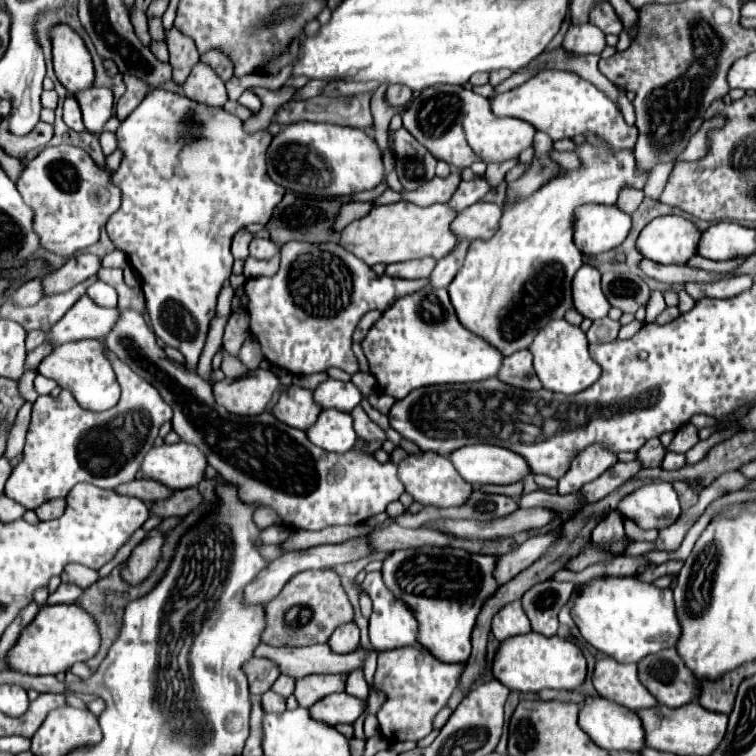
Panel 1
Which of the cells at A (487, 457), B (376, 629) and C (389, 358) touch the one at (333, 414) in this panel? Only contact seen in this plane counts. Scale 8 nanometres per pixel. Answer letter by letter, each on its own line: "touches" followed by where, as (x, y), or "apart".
A: apart
B: apart
C: apart

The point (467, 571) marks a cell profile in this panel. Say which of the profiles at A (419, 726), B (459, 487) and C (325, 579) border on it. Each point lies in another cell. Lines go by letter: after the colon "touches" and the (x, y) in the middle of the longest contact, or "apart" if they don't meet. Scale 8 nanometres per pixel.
A: touches (440, 659)
B: apart
C: apart

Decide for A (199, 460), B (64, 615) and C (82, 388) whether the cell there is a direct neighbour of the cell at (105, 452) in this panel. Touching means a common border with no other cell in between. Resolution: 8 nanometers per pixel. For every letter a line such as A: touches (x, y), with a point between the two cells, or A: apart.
A: touches (144, 456)
B: apart
C: touches (117, 382)

